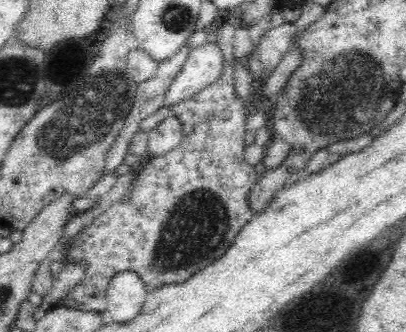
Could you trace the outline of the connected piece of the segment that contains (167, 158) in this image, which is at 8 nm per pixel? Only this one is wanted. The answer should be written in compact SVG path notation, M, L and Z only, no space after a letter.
M224 18L222 24L217 27L216 36L217 40L215 43L219 45L219 49L221 50L224 59L221 77L218 80L215 80L210 86L203 88L200 92L191 96L187 101L183 100L179 102L179 104L169 106L171 116L177 118L182 125L181 144L177 145L172 151L167 152L167 154L164 154L163 156L144 159L137 167L137 179L131 184L127 193L121 197L119 201L110 206L104 214L97 217L92 224L83 227L80 233L67 244L64 257L65 263L75 262L75 260L77 262L79 262L79 260L84 260L88 266L86 268L85 276L79 281L79 284L76 284L72 290L67 293L67 296L60 302L61 305L68 306L69 308L76 308L77 310L99 310L100 312L105 312L105 290L107 290L109 280L111 280L117 272L121 272L121 270L132 270L133 272L136 272L143 279L148 293L153 292L153 290L159 288L159 286L162 286L163 284L169 284L169 282L183 282L183 280L187 280L191 274L195 274L195 272L199 272L201 268L205 268L207 264L211 264L213 258L223 256L225 250L227 250L227 248L231 246L231 242L235 240L237 232L251 220L251 216L253 216L254 212L251 211L251 207L249 207L248 195L251 188L254 188L253 184L257 182L259 169L258 167L251 166L244 159L243 150L245 148L245 142L243 141L243 136L245 136L249 113L247 106L245 105L246 99L238 96L235 92L233 68L234 27L227 22L226 18Z

